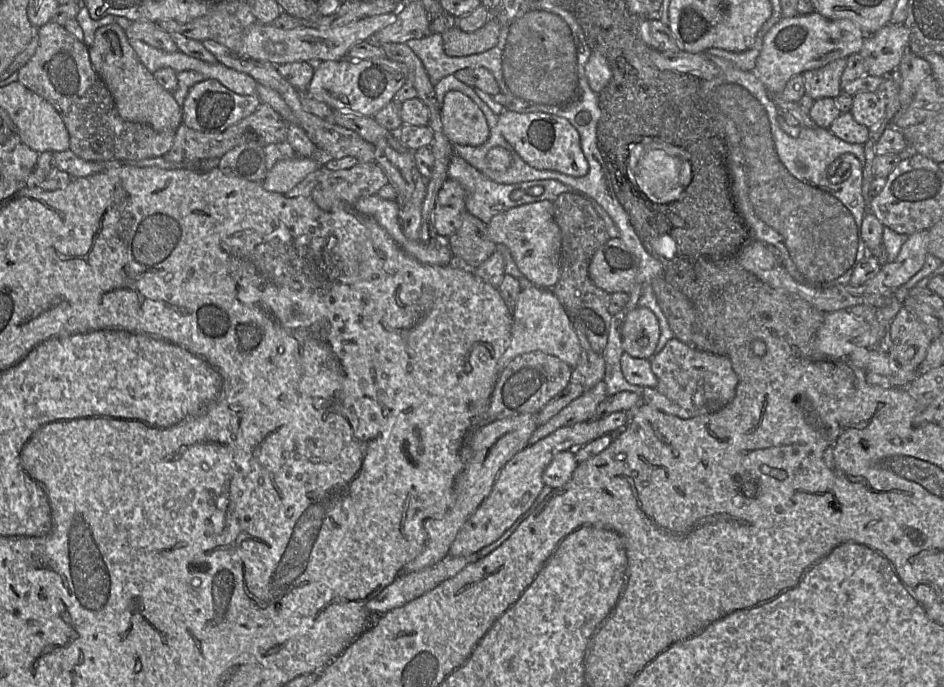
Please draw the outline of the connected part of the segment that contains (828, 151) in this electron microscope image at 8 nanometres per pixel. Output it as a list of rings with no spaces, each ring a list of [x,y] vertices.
[[[708,55],[708,58],[718,67],[719,74],[713,79],[702,80],[701,100],[703,101],[716,129],[723,134],[728,143],[729,153],[727,168],[730,177],[731,198],[739,217],[747,228],[749,236],[752,240],[761,241],[765,244],[775,246],[781,252],[783,266],[787,272],[797,282],[803,285],[822,289],[848,284],[858,263],[868,255],[867,248],[861,235],[862,221],[868,211],[868,203],[862,196],[863,166],[860,161],[856,162],[856,159],[853,158],[853,160],[849,162],[851,166],[850,177],[840,184],[832,184],[829,182],[827,178],[827,168],[844,153],[853,154],[858,160],[862,160],[862,149],[864,149],[864,145],[848,143],[833,135],[829,129],[821,127],[801,127],[799,137],[792,138],[780,128],[778,124],[778,115],[780,113],[779,108],[754,72],[740,70],[731,62],[717,56]]]

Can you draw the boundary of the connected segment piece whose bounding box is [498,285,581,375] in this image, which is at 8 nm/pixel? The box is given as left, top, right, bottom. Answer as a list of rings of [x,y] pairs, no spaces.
[[[537,286],[521,290],[513,311],[513,323],[509,346],[498,361],[498,374],[515,357],[542,351],[553,355],[570,367],[575,368],[581,357],[581,346],[567,312],[551,289]]]

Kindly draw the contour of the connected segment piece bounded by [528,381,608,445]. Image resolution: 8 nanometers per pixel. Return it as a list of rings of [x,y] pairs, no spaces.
[[[600,381],[592,389],[585,391],[583,395],[569,403],[545,424],[538,426],[529,438],[528,444],[533,445],[562,427],[592,420],[598,405],[607,397],[606,384],[604,381]]]

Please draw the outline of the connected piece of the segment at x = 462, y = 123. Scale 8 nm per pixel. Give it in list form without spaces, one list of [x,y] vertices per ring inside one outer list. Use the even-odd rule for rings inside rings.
[[[448,91],[441,104],[443,133],[451,144],[480,146],[490,135],[482,110],[460,91]]]

